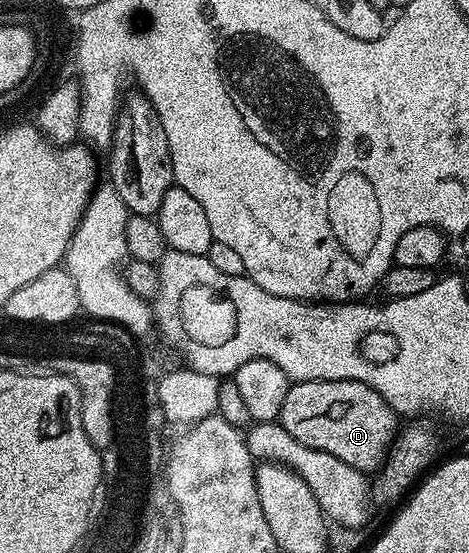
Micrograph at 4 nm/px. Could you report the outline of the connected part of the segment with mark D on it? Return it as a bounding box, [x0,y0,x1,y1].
[277,379,397,473]

